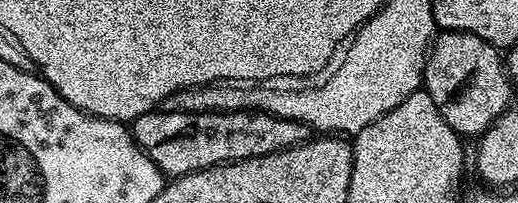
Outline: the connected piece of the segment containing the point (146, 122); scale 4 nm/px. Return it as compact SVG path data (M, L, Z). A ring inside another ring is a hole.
M154 109L132 120L131 134L155 161L166 177L190 175L220 163L233 163L236 159L263 157L276 151L286 151L298 143L306 143L311 131L295 119L281 119L267 111L246 109L244 111L181 111Z

